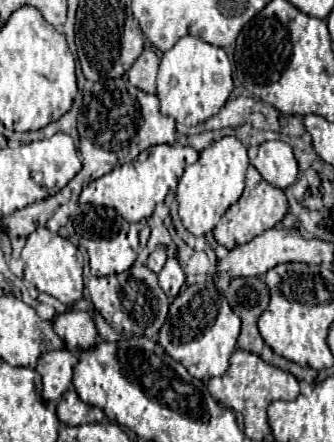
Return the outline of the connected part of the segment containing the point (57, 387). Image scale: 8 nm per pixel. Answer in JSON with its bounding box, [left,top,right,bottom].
[37,348,77,402]

